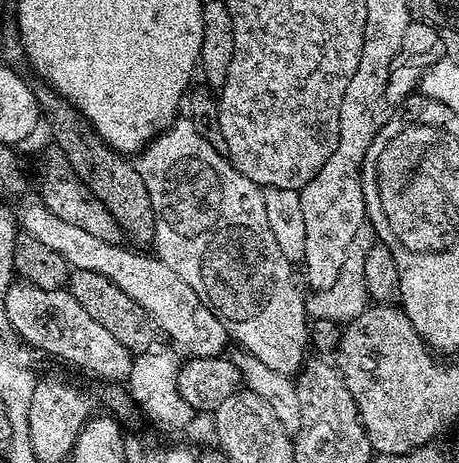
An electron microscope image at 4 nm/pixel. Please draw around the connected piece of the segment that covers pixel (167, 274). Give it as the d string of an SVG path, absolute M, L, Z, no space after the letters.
M33 201L16 214L17 225L25 233L36 236L36 240L52 248L52 252L60 252L60 256L64 256L66 263L74 270L96 272L120 288L120 292L132 296L132 300L136 300L136 304L140 304L140 308L150 315L157 329L161 333L163 330L179 351L183 350L183 355L217 358L225 351L222 349L228 343L228 335L224 324L220 324L220 320L200 300L200 296L196 296L196 292L192 292L192 288L188 288L188 284L184 284L184 280L180 280L180 276L176 276L168 264L164 264L153 253L139 252L134 248L125 250L125 245L99 240L89 232L60 220L60 216L55 216L53 212L48 212L41 201Z

